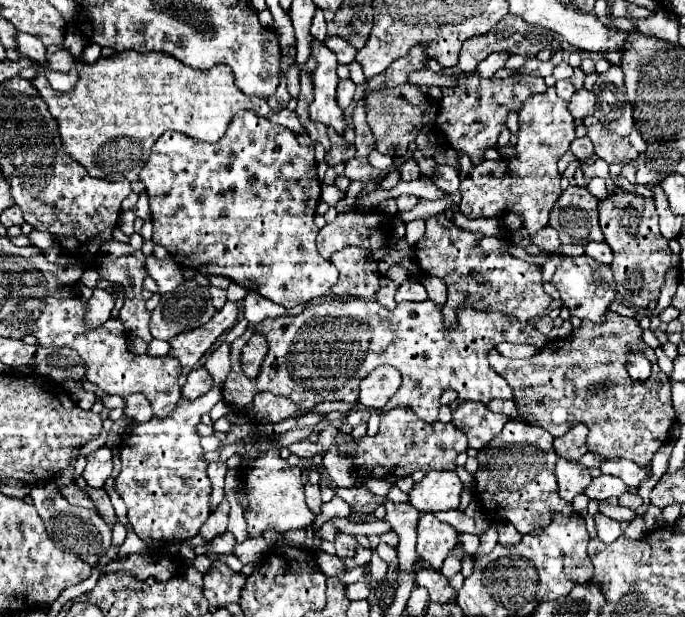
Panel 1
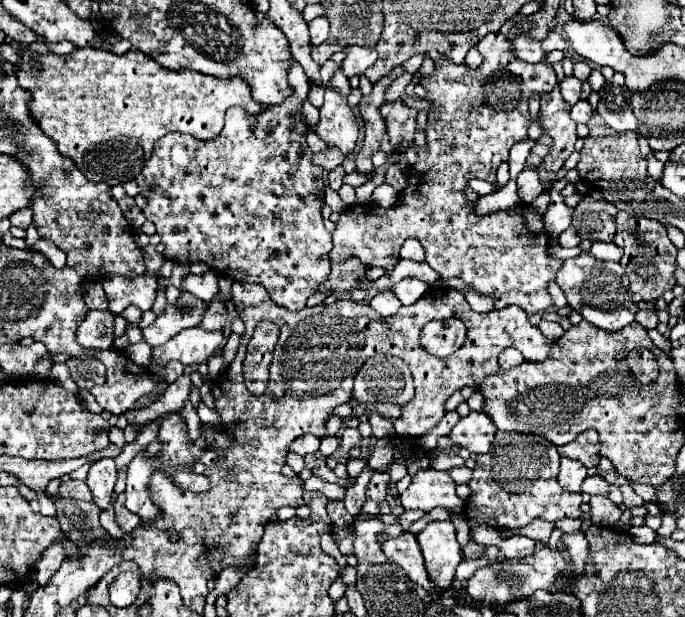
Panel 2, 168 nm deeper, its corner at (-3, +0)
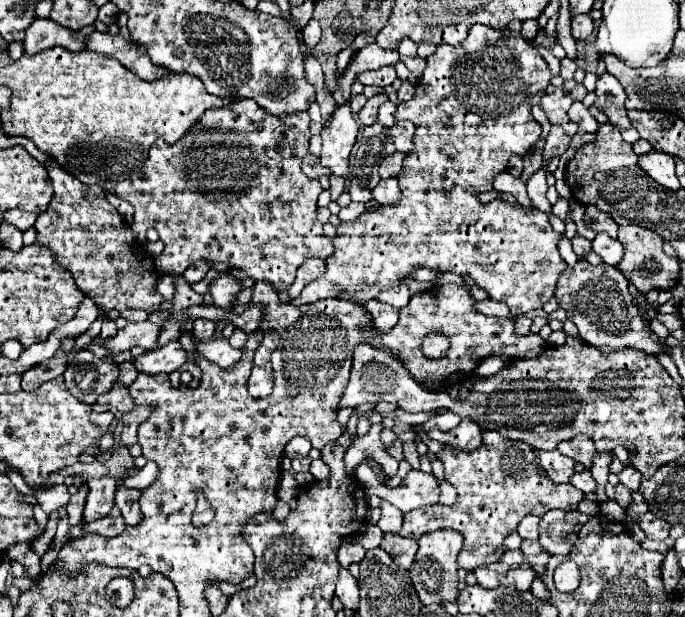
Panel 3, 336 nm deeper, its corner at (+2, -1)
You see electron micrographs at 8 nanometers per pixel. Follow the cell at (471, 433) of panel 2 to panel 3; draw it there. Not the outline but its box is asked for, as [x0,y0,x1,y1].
[427,419,481,451]

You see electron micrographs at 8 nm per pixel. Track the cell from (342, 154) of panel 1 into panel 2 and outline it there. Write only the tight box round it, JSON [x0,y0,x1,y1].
[314,148,342,170]

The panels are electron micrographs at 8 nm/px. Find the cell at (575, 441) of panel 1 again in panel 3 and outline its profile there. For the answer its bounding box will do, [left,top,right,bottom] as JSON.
[557,435,595,469]

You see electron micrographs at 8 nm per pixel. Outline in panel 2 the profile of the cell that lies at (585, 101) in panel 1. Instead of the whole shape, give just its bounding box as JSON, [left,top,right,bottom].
[572,100,592,124]

